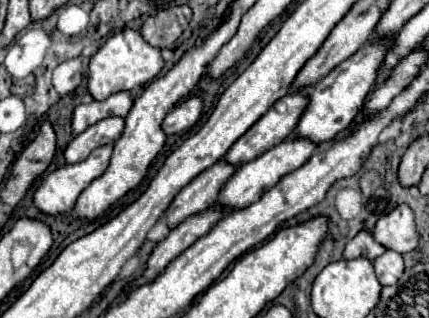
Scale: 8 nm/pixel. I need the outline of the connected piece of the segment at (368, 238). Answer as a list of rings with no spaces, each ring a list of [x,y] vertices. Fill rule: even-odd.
[[[362,230],[362,232],[358,232],[358,234],[346,244],[346,248],[344,248],[344,258],[350,260],[350,258],[360,258],[360,256],[364,256],[364,258],[368,258],[368,260],[374,260],[374,258],[382,256],[384,252],[386,252],[386,248],[384,248],[382,244],[378,244],[372,234],[366,232],[366,230]]]

